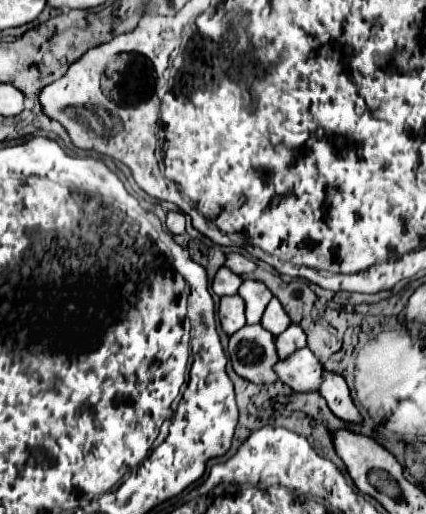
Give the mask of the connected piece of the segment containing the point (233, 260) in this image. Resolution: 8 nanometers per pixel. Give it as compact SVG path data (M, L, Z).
M232 252L232 254L228 254L226 256L226 262L224 262L224 266L228 266L232 272L236 272L236 274L246 274L246 272L252 272L252 270L256 270L256 264L252 262L252 260L248 260L246 256L242 256L242 254L238 254L238 252Z

